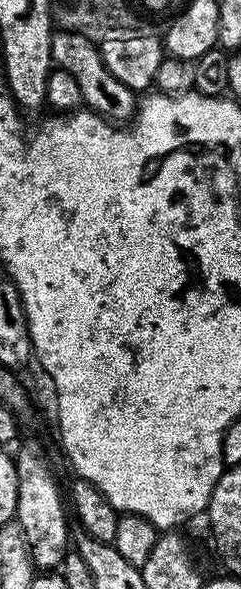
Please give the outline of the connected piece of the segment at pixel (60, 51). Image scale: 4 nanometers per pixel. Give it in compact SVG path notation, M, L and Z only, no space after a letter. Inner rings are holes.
M56 29L51 35L51 60L58 69L69 72L73 80L81 87L83 106L92 114L99 114L112 124L127 124L135 116L137 109L136 91L125 88L109 68L105 68L105 60L101 60L98 45L91 39L73 34L69 30Z

